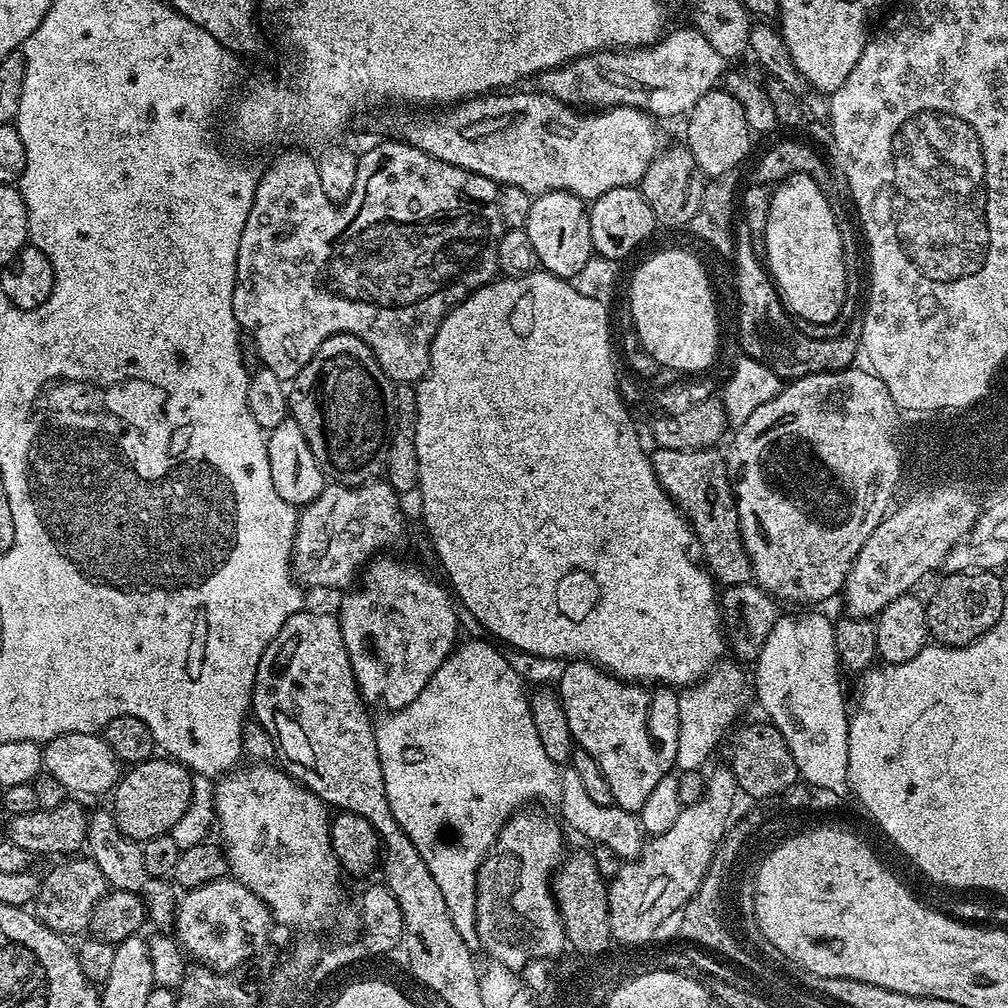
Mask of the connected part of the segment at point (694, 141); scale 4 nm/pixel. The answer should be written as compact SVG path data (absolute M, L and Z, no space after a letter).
M723 90L707 92L692 111L687 113L688 140L687 148L692 151L694 162L700 167L705 177L711 178L726 172L726 170L739 169L741 163L748 156L748 147L752 144L754 133L748 128L746 114L742 106Z

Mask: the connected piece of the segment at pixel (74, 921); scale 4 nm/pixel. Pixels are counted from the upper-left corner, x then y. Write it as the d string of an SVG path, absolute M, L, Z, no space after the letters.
M64 858L48 873L40 876L40 889L36 892L34 914L50 930L60 933L65 938L72 938L75 932L85 931L91 922L95 907L106 893L110 885L107 878L98 870L98 866L90 858Z

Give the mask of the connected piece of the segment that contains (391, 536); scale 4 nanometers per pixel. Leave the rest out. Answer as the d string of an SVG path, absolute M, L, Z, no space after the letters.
M387 482L355 486L325 483L322 494L303 505L296 518L296 537L292 543L295 579L312 588L351 589L369 560L403 538L404 512L400 500Z

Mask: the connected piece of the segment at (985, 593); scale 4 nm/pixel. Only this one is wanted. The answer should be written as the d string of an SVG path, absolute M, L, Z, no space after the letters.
M969 570L966 572L953 572L945 575L944 581L932 592L932 597L927 597L928 630L931 639L945 648L964 648L982 638L998 622L1002 614L1002 606L1006 603L1004 584L999 580L997 573L992 570Z

